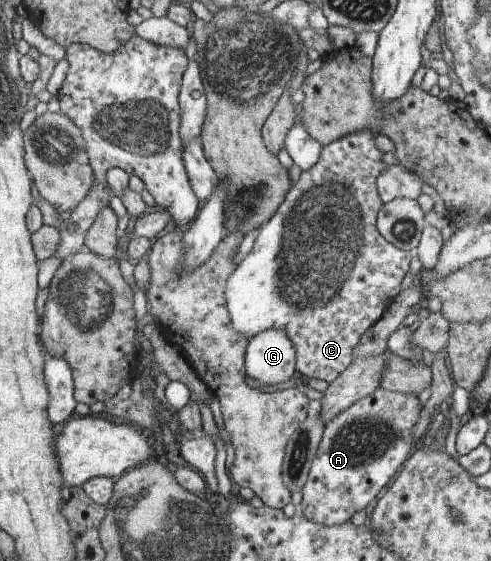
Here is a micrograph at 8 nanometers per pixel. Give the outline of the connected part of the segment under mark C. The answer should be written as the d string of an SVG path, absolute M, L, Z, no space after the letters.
M361 130L360 132L355 132L349 135L344 135L343 138L333 141L328 146L324 146L322 149L322 154L319 160L319 163L312 167L309 171L302 172L301 176L299 177L298 181L293 185L292 190L287 194L287 197L284 199L284 202L281 204L281 207L276 211L273 219L269 220L269 223L265 223L265 225L259 229L259 233L256 237L254 245L250 251L250 253L245 257L245 259L238 265L235 273L233 273L232 277L229 278L227 291L226 291L226 298L228 299L228 308L230 311L230 315L232 316L232 324L234 328L245 334L249 341L251 338L255 338L256 335L259 335L262 331L267 331L269 328L279 328L285 330L289 337L293 340L293 343L296 345L297 348L297 365L298 371L302 375L306 375L307 377L311 378L318 378L326 381L328 384L334 382L337 378L340 377L341 374L344 373L345 370L349 369L349 366L356 360L354 356L354 349L357 347L361 336L374 324L383 317L387 308L394 302L396 297L401 293L401 289L403 289L403 279L405 279L405 275L407 275L407 271L411 269L411 259L413 259L413 253L410 250L404 250L396 245L393 245L388 239L385 239L385 236L378 230L377 222L378 222L378 215L381 209L383 209L384 201L381 199L380 191L378 190L377 180L379 179L380 175L391 165L384 161L384 153L381 152L381 149L375 145L375 135L381 133L376 133L375 130Z

